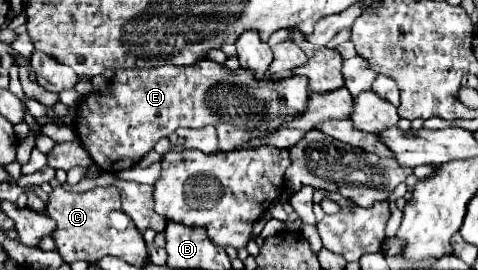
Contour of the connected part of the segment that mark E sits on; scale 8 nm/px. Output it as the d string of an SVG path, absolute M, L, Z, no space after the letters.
M211 60L191 66L153 66L117 70L107 94L89 94L77 106L73 130L103 172L135 166L157 140L177 128L215 126L219 150L233 150L259 134L277 130L307 106L307 78L291 76L281 82L255 82L247 70L229 70Z

